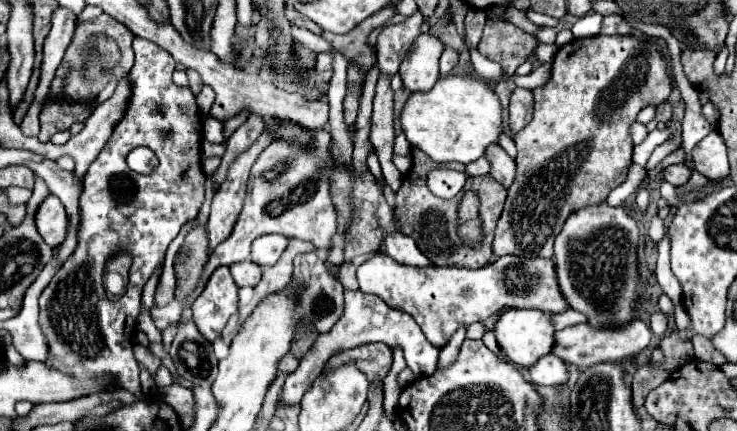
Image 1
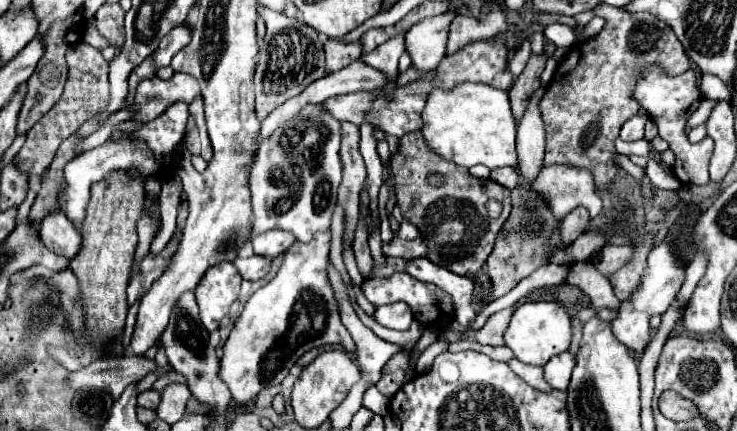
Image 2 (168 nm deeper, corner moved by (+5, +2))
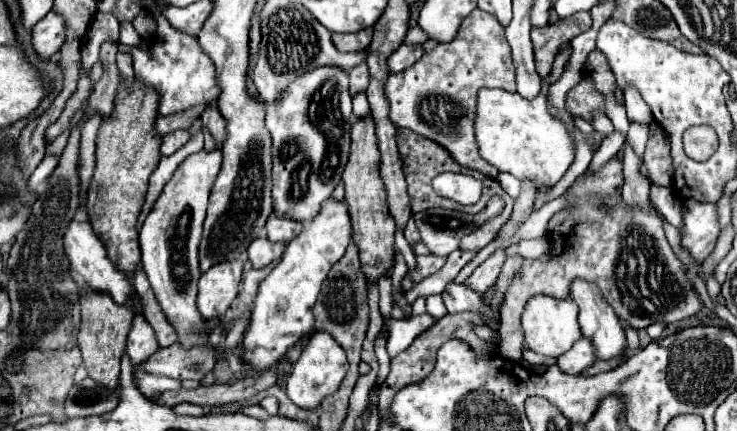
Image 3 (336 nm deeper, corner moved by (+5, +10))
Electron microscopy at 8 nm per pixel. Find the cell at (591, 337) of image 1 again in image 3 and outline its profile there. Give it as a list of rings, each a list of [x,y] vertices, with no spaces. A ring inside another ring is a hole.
[[[688,200],[682,204],[684,214],[684,230],[682,230],[682,246],[702,262],[716,246],[720,236],[718,224],[718,208],[716,204],[698,204]]]

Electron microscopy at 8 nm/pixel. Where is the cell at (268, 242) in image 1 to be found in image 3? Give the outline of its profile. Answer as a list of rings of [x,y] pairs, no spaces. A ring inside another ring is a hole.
[[[272,214],[266,222],[266,232],[268,232],[268,240],[274,242],[290,242],[294,236],[298,236],[298,232],[302,232],[302,222],[292,220],[292,218],[280,218],[276,214]]]

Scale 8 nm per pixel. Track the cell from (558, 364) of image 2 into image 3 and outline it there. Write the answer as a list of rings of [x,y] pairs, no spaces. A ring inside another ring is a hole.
[[[580,338],[578,344],[558,358],[558,366],[568,374],[582,374],[596,362],[596,348],[588,338]]]

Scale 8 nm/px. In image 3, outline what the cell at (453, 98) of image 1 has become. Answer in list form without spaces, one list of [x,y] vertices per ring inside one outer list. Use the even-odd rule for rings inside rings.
[[[482,88],[478,92],[476,138],[480,154],[500,172],[508,172],[518,180],[530,180],[536,188],[554,186],[574,162],[574,142],[558,118],[548,112],[546,96],[538,94],[532,100],[518,96],[518,92],[502,92]]]

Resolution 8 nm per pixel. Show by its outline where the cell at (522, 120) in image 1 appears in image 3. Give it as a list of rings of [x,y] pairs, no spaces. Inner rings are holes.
[[[576,12],[574,16],[556,20],[554,24],[548,24],[544,28],[532,28],[532,44],[538,74],[548,74],[558,50],[564,44],[570,44],[574,36],[586,32],[590,26],[592,26],[590,12]]]

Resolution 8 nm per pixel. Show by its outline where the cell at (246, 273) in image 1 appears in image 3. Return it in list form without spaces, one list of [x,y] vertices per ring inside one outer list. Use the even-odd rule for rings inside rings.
[[[258,238],[248,248],[248,258],[254,268],[264,268],[270,262],[278,260],[284,252],[284,242],[270,242],[268,238]]]

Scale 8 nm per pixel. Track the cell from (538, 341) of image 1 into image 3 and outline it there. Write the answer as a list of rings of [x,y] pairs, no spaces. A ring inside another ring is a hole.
[[[536,296],[526,306],[526,312],[522,314],[522,326],[524,326],[524,344],[538,354],[546,356],[562,356],[572,348],[576,340],[582,338],[580,326],[578,326],[578,306],[566,298],[566,300],[554,300],[550,296]]]

